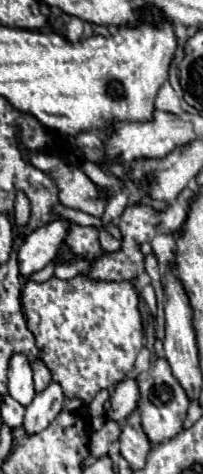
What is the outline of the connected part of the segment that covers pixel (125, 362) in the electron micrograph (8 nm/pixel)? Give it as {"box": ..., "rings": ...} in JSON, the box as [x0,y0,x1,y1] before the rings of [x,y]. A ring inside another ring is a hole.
{"box":[22,274,142,404],"rings":[[[76,274],[70,280],[60,280],[52,276],[48,282],[26,280],[22,290],[22,310],[28,322],[28,330],[36,336],[36,346],[40,348],[40,360],[52,372],[52,380],[58,382],[66,398],[76,398],[82,404],[90,404],[92,398],[104,390],[118,384],[134,366],[134,360],[142,348],[142,318],[138,312],[138,292],[128,280],[106,282],[96,280],[86,274]]]}

